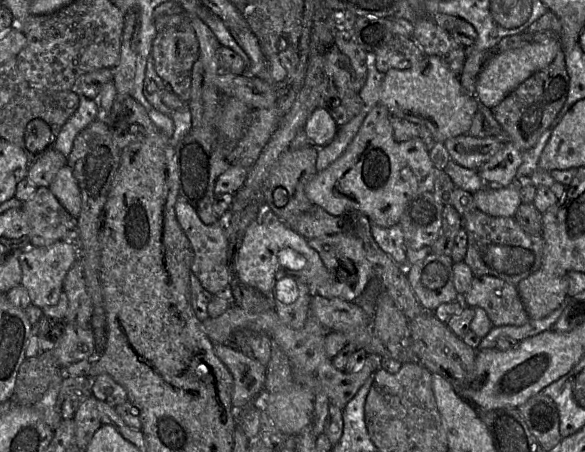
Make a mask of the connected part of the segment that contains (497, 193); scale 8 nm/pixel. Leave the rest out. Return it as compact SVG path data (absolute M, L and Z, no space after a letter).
M514 184L506 187L484 186L473 194L477 209L493 217L514 217L518 210L520 188Z

